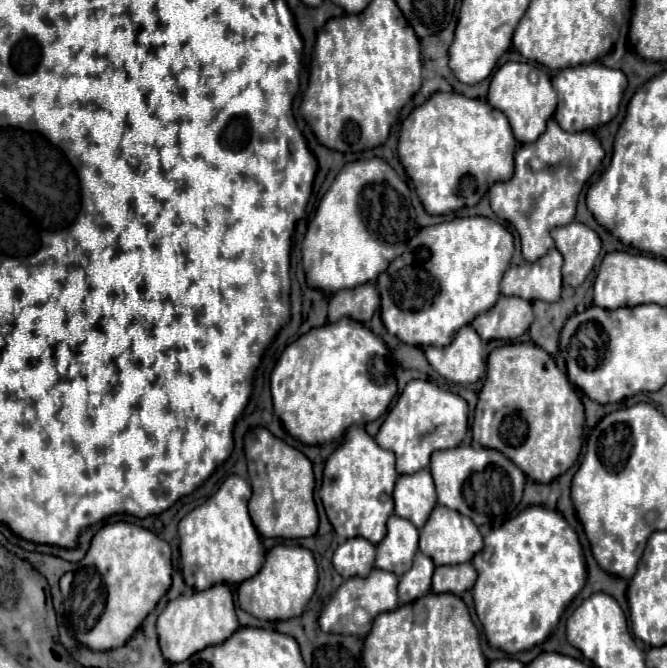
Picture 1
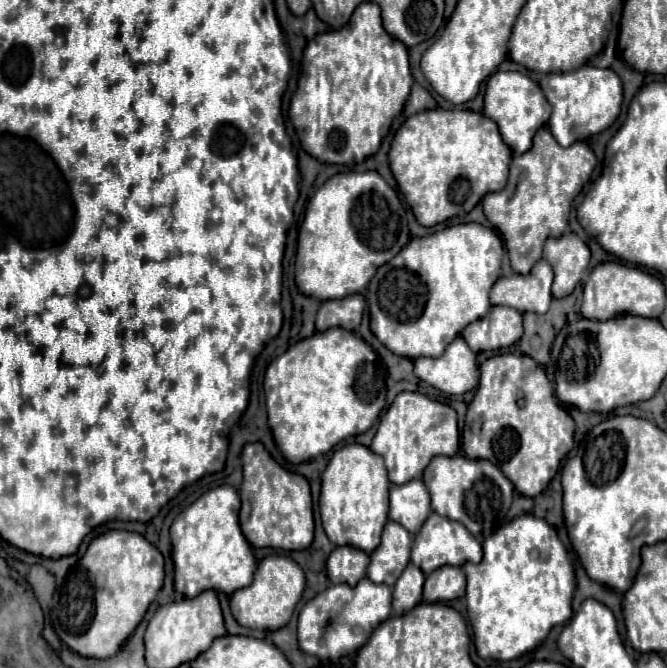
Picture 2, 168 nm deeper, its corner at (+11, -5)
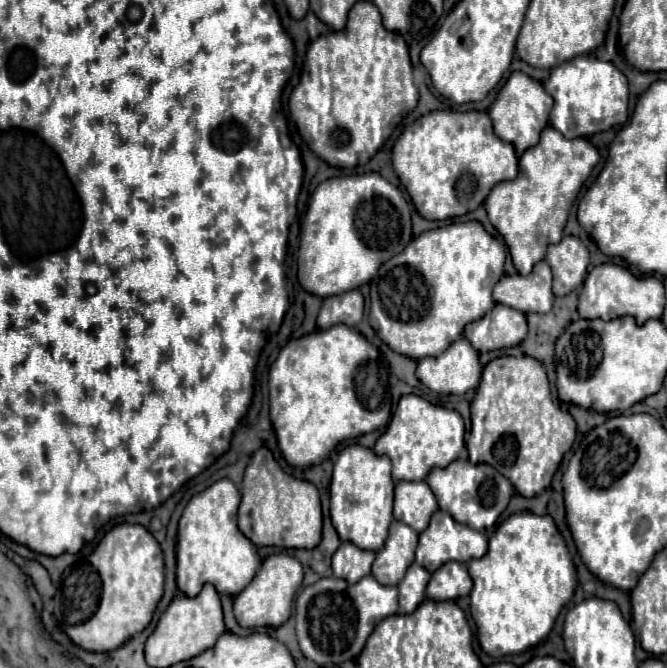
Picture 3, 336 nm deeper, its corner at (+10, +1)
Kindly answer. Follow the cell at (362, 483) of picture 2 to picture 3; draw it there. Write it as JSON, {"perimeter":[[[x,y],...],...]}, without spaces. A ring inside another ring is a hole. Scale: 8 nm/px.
{"perimeter":[[[350,445],[340,451],[330,481],[330,517],[342,541],[350,541],[368,551],[382,549],[392,523],[394,481],[390,469],[392,465],[386,455],[374,455],[366,447]]]}

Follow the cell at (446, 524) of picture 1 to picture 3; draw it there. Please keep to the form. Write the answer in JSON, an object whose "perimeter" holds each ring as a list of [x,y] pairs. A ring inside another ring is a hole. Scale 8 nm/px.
{"perimeter":[[[436,511],[430,519],[430,525],[426,531],[420,533],[420,543],[416,549],[416,563],[422,565],[426,571],[434,573],[438,567],[442,567],[448,561],[458,561],[458,563],[468,563],[470,559],[482,557],[488,549],[488,537],[482,535],[480,531],[470,529],[468,525],[462,525],[450,517],[450,513]]]}

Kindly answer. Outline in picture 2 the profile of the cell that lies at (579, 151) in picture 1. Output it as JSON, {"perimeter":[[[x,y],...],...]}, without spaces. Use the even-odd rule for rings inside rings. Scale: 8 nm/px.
{"perimeter":[[[541,127],[541,131],[537,131],[537,135],[533,137],[533,147],[529,151],[525,151],[523,155],[515,155],[513,157],[513,161],[511,161],[511,175],[509,175],[507,187],[501,189],[501,191],[485,195],[485,199],[481,201],[483,213],[489,219],[489,223],[493,227],[497,227],[499,233],[505,237],[513,271],[517,271],[521,275],[527,275],[531,271],[531,267],[541,259],[543,241],[549,235],[551,237],[559,237],[567,229],[571,205],[573,205],[575,197],[581,193],[583,185],[589,181],[589,177],[593,173],[593,167],[595,167],[595,153],[591,151],[591,147],[587,143],[577,141],[577,143],[573,143],[569,147],[561,147],[553,139],[553,135],[551,135],[551,131],[547,127]],[[505,227],[521,229],[523,233],[507,233]]]}

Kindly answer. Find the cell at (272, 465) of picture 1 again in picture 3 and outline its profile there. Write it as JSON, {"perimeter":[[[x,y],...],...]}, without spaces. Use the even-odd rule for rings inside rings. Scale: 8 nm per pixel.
{"perimeter":[[[260,447],[252,455],[252,461],[244,473],[238,527],[254,545],[314,549],[322,539],[322,507],[318,491],[312,483],[284,473],[274,461],[270,449]]]}

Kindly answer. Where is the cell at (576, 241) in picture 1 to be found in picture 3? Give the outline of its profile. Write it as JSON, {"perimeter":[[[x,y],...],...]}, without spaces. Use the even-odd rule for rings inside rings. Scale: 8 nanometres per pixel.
{"perimeter":[[[564,237],[556,245],[548,245],[546,263],[554,273],[554,295],[564,297],[574,291],[588,271],[588,249],[578,237]]]}

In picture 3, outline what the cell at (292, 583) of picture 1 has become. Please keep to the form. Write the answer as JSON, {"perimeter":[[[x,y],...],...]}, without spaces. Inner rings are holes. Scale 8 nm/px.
{"perimeter":[[[276,553],[270,555],[264,563],[254,581],[234,597],[234,615],[240,627],[280,627],[282,623],[288,621],[292,613],[292,601],[302,585],[302,565],[298,559],[286,555],[286,553]]]}

